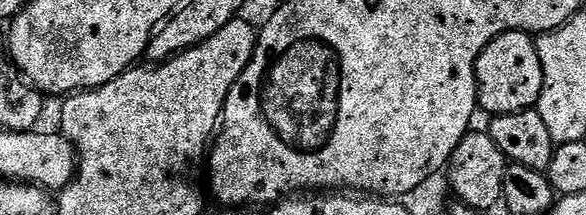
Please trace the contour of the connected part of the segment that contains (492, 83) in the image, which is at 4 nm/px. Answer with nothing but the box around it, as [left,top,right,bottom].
[474,31,544,116]

